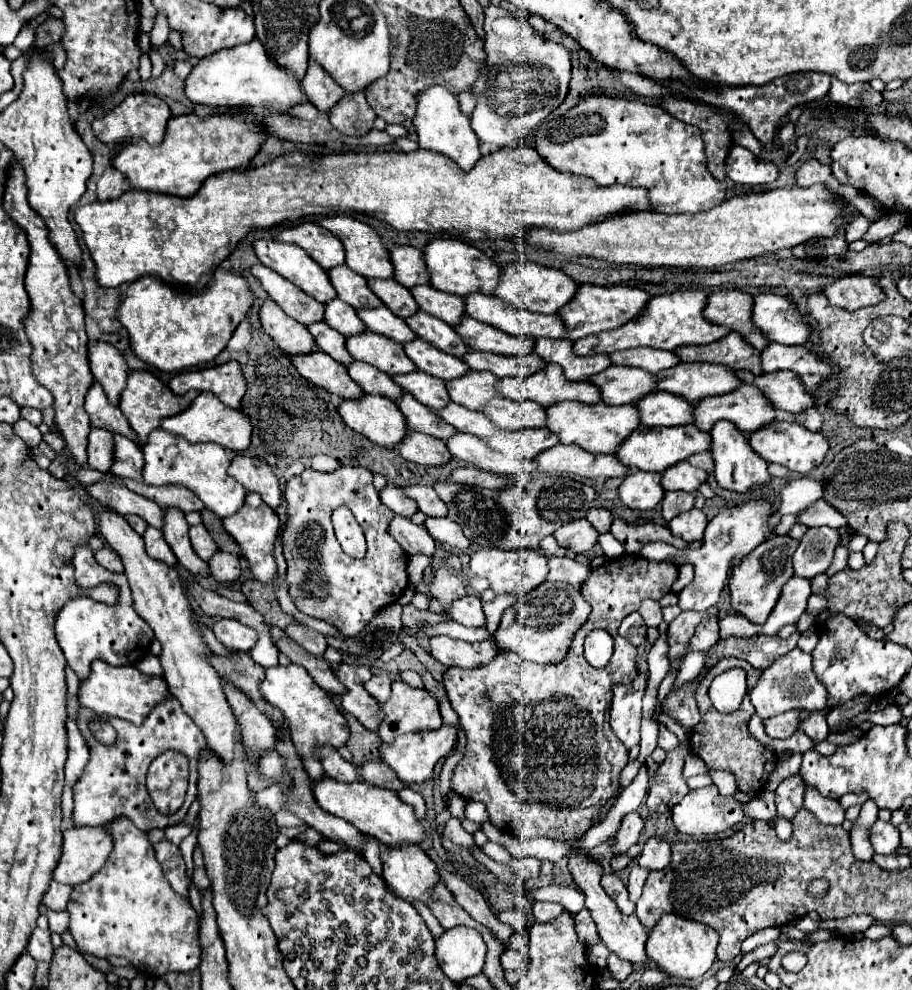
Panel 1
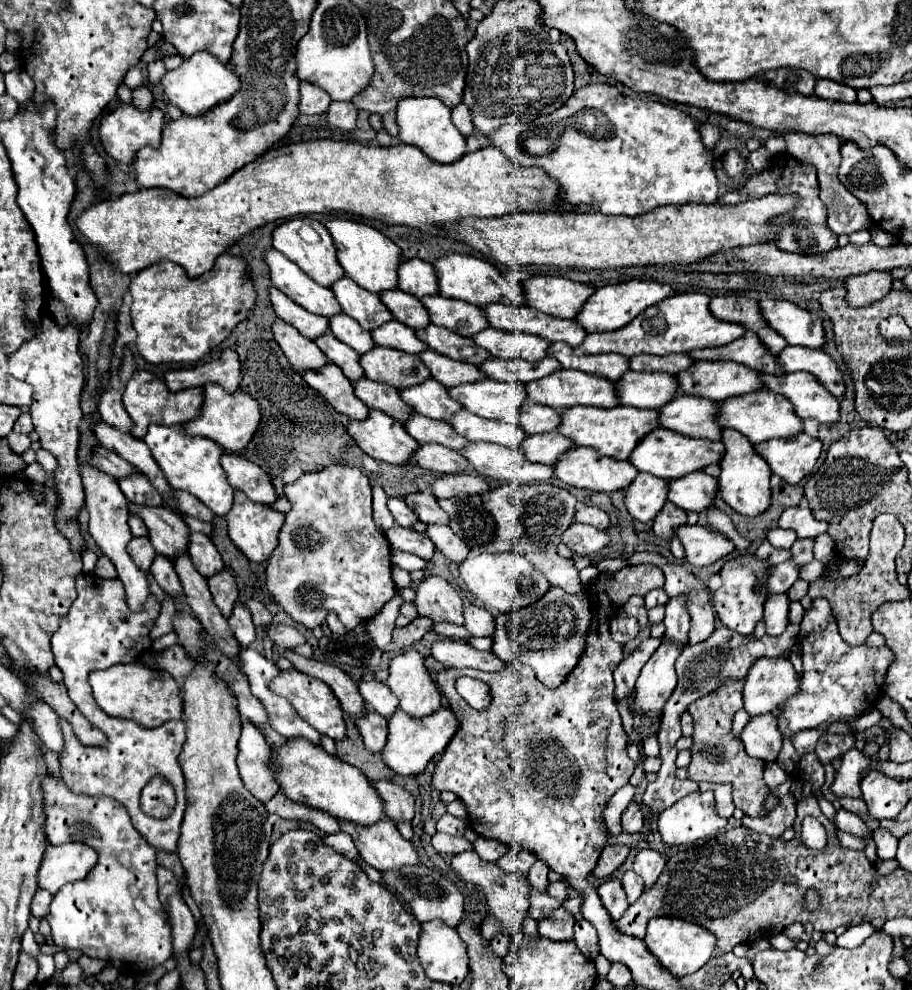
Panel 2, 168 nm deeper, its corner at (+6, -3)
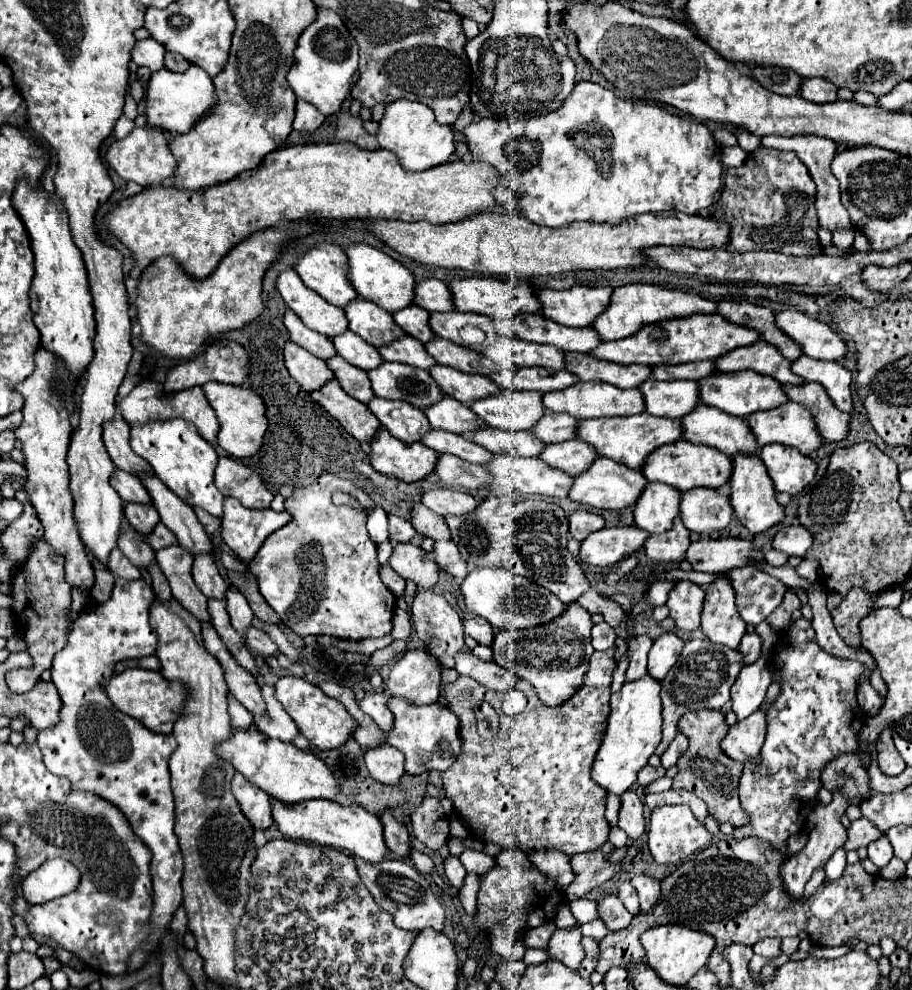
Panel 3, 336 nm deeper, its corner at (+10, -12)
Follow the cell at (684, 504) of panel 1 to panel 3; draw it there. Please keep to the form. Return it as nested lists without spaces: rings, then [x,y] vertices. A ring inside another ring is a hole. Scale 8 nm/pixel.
[[[680,517],[674,519],[672,529],[662,535],[650,535],[644,543],[646,555],[654,561],[682,561],[690,545],[690,531],[684,529]]]

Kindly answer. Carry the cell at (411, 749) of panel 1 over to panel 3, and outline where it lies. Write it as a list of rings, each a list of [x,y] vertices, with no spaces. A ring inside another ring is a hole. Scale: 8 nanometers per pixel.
[[[390,697],[388,703],[394,713],[394,727],[386,735],[386,741],[400,749],[406,757],[404,771],[408,775],[422,775],[426,771],[446,771],[452,761],[460,755],[462,737],[458,729],[458,717],[444,705],[408,705],[408,701],[400,701],[400,697]]]

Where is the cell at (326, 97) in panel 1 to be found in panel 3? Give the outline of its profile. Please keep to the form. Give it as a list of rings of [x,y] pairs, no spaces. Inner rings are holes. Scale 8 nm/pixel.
[[[298,99],[296,103],[296,119],[294,119],[294,129],[296,131],[314,131],[320,127],[324,121],[324,115],[310,103]]]

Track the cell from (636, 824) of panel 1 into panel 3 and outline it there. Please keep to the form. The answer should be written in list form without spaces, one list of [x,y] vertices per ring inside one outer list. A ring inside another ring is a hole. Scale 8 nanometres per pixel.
[[[628,791],[622,797],[622,809],[620,809],[620,821],[618,827],[626,831],[626,835],[630,839],[638,839],[644,833],[644,805],[640,801],[640,797],[636,795],[636,791]]]

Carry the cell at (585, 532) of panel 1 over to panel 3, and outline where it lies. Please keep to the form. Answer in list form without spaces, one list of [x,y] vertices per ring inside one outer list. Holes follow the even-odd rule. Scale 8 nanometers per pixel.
[[[634,525],[594,531],[580,543],[580,561],[592,567],[612,567],[640,549],[646,537],[648,533]]]

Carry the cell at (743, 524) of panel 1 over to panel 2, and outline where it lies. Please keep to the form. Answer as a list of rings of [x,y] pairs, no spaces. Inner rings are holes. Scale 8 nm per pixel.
[[[672,598],[666,604],[666,616],[664,616],[664,638],[670,642],[676,642],[680,646],[688,644],[688,630],[690,630],[690,616],[684,606],[684,598]]]

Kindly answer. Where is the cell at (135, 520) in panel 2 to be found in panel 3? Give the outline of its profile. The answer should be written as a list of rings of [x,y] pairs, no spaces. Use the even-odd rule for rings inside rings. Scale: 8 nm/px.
[[[158,523],[150,533],[146,533],[146,535],[142,535],[142,539],[154,549],[154,551],[158,551],[158,549],[164,549],[164,547],[170,547],[170,545],[176,545],[178,541],[176,541],[176,537],[174,537],[174,533],[164,525],[164,523]]]

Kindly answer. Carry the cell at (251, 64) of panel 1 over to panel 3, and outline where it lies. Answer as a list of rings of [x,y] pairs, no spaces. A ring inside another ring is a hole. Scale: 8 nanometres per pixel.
[[[190,65],[188,71],[184,73],[174,73],[168,69],[152,73],[148,87],[146,87],[146,117],[148,125],[160,127],[166,131],[174,133],[188,133],[200,121],[212,107],[216,105],[216,89],[210,79],[210,75],[196,67]]]

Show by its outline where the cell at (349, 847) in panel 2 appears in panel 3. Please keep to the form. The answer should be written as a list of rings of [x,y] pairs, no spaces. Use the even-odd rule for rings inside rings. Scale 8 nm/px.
[[[354,857],[356,871],[360,873],[360,879],[372,893],[374,901],[380,903],[380,907],[384,911],[394,915],[394,925],[400,929],[422,931],[424,927],[432,927],[436,931],[442,931],[444,923],[446,923],[446,911],[444,911],[442,903],[438,901],[434,889],[422,881],[424,875],[418,873],[406,861],[398,861],[398,859],[394,859],[394,861],[388,859],[388,861],[382,861],[380,865],[368,865],[366,861],[360,861],[360,857]]]

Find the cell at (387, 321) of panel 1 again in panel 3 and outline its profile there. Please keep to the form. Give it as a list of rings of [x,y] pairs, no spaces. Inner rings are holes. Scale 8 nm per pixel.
[[[404,335],[388,345],[382,345],[378,347],[378,353],[382,355],[384,361],[398,361],[398,363],[408,363],[412,367],[422,367],[422,369],[430,369],[436,361],[426,353],[424,345],[410,337],[410,335]]]

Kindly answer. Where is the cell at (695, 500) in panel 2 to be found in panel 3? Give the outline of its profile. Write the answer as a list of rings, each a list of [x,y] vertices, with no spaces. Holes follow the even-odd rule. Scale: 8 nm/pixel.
[[[696,487],[680,493],[680,517],[688,531],[712,533],[730,523],[730,499],[710,487]]]

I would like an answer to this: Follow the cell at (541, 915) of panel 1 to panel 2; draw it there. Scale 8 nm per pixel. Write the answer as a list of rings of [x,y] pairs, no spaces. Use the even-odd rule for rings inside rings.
[[[558,908],[550,918],[538,922],[538,932],[548,940],[572,940],[574,924],[574,916],[564,908]]]

